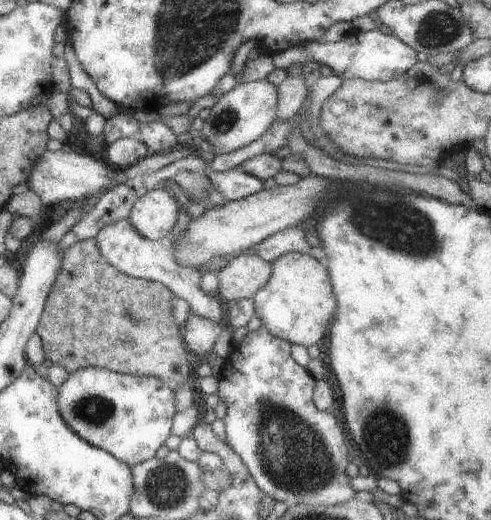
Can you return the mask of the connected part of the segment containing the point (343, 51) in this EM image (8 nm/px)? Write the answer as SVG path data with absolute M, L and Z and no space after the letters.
M379 30L372 31L349 31L338 41L318 43L307 42L302 46L283 48L268 54L272 65L277 69L286 70L290 65L299 63L303 65L306 61L316 61L319 65L325 65L332 71L332 75L344 80L369 80L387 81L394 75L405 73L417 60L414 49L398 41L392 35L382 35Z

